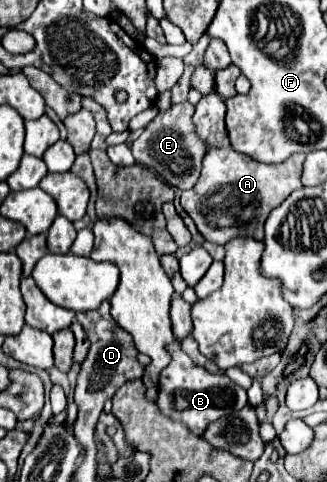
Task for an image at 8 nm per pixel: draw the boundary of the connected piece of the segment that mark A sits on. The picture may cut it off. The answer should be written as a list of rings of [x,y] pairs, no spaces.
[[[233,147],[209,149],[203,157],[203,169],[197,185],[181,193],[181,207],[191,215],[205,241],[225,245],[235,237],[263,239],[263,223],[273,207],[287,195],[301,189],[305,153],[293,153],[277,165],[261,165],[253,157],[237,153]]]

